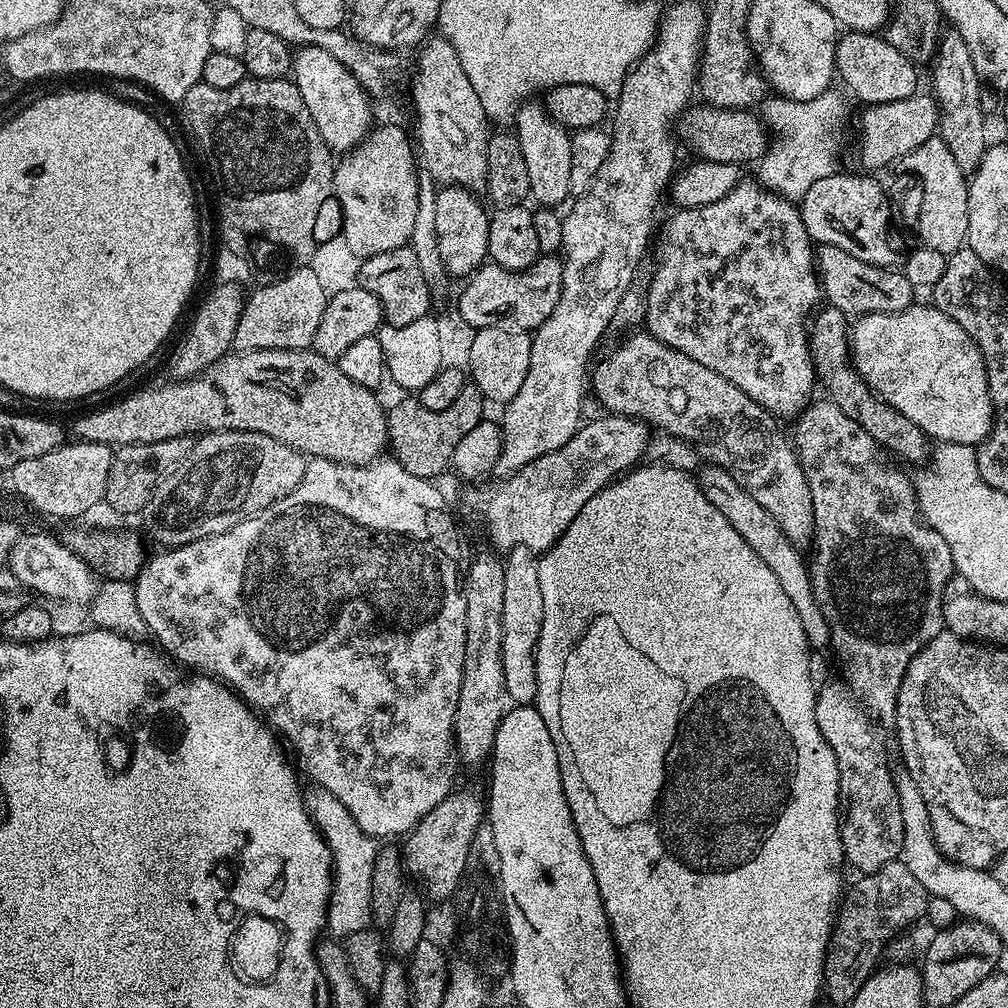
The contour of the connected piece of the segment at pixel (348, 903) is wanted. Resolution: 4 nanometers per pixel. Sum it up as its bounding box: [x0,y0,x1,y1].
[306,786,378,938]

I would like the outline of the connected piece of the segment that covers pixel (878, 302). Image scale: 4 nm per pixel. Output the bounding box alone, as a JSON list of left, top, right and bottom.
[814,244,914,318]

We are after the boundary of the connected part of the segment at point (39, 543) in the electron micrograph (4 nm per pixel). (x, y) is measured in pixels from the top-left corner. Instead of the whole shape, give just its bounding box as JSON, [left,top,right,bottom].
[6,532,98,599]

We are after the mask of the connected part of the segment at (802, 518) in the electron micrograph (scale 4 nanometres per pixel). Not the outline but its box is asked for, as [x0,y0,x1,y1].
[590,330,814,550]

